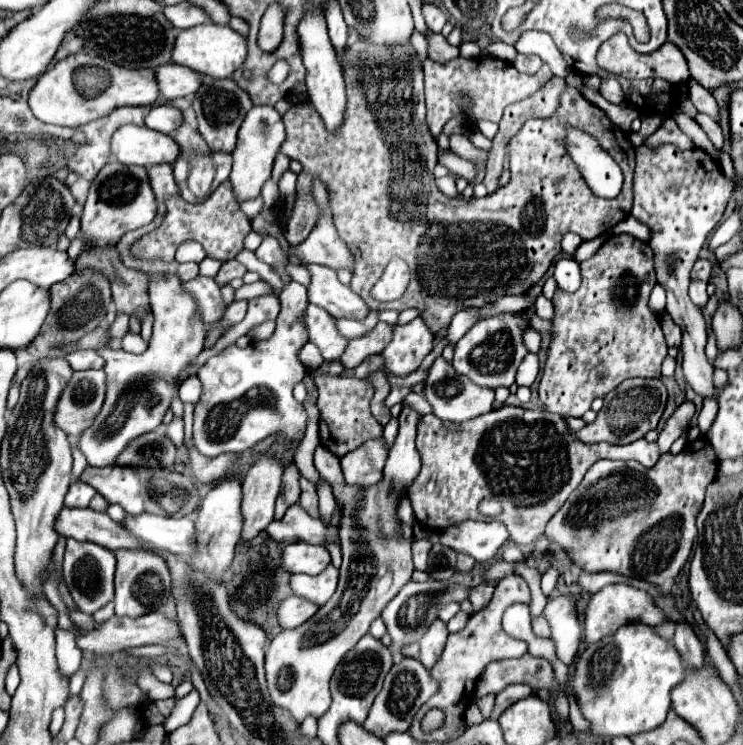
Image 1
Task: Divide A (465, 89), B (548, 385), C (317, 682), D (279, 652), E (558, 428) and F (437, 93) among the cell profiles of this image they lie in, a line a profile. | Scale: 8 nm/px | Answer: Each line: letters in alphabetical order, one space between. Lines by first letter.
A F
B
C D
E

